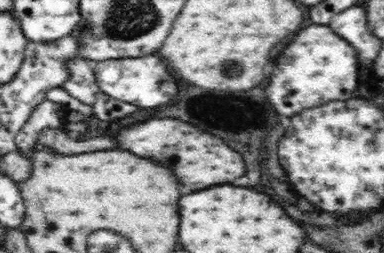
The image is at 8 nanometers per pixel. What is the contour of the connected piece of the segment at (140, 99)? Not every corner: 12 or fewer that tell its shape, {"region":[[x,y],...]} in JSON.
{"region":[[156,57],[93,63],[110,97],[138,107],[172,99]]}

